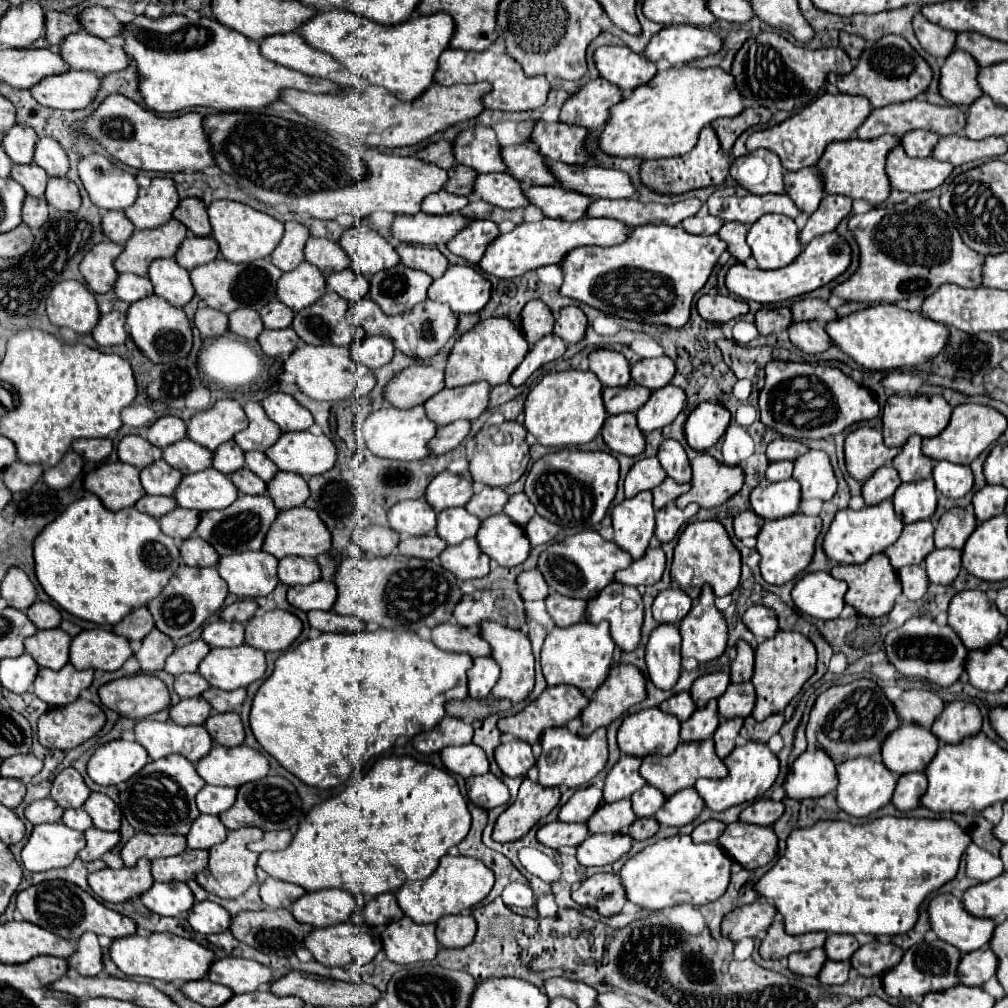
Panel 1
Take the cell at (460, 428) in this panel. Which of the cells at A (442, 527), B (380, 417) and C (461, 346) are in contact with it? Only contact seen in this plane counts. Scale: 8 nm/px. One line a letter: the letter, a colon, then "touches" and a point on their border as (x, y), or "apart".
A: apart
B: touches (431, 438)
C: apart

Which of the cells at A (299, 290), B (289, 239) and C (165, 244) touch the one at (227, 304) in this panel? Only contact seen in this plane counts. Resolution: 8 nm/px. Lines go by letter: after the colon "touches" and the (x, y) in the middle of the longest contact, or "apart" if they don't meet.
A: touches (276, 286)
B: touches (275, 265)
C: apart

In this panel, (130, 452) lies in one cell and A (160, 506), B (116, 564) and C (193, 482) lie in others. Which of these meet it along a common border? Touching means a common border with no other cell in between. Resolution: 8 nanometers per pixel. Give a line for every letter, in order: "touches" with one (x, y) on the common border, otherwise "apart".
A: apart
B: apart
C: apart

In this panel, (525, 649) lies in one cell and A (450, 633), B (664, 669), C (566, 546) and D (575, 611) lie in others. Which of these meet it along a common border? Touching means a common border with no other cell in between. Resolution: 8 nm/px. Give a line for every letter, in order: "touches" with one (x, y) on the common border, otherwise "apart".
A: touches (485, 640)
B: apart
C: apart
D: apart

